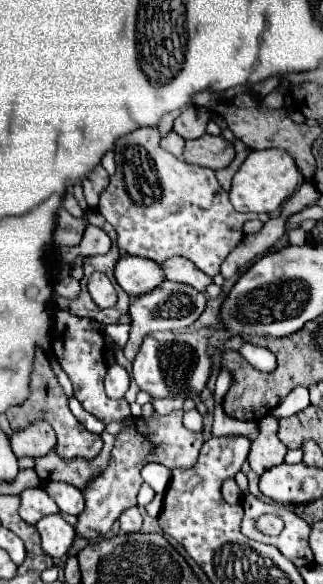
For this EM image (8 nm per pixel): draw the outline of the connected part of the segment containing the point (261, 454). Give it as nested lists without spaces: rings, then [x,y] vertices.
[[[272,416],[262,418],[258,438],[252,442],[252,450],[248,454],[250,468],[260,476],[268,468],[282,464],[286,452],[288,448],[278,440],[278,420],[274,420]]]

